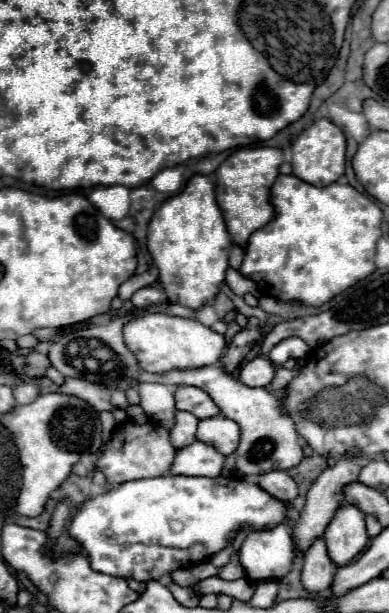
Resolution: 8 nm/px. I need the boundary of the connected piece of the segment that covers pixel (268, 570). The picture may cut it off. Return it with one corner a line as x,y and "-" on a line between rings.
286,524
274,530
250,532
240,548
240,562
252,582
282,580
294,560
292,534

